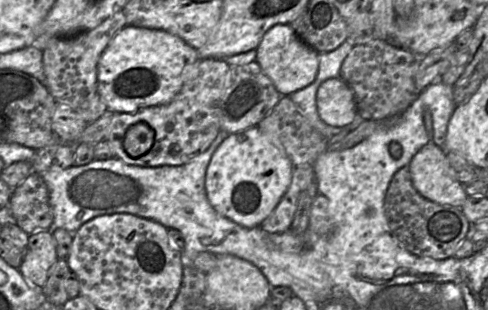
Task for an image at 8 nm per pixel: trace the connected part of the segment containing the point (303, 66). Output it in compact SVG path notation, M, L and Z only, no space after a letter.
M276 24L262 37L256 48L256 62L272 80L281 96L301 90L316 79L319 68L319 53L305 44L290 24Z

